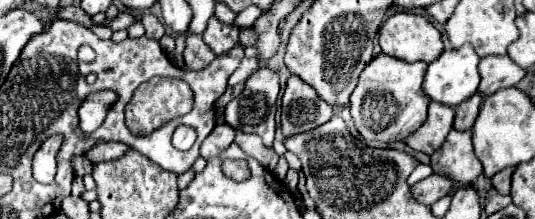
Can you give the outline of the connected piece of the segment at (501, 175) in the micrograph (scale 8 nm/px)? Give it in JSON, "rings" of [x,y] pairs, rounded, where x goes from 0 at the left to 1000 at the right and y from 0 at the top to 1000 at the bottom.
{"rings":[[[942,767],[931,795],[920,804],[920,840],[935,886],[953,886],[953,804],[957,804],[961,767]]]}

